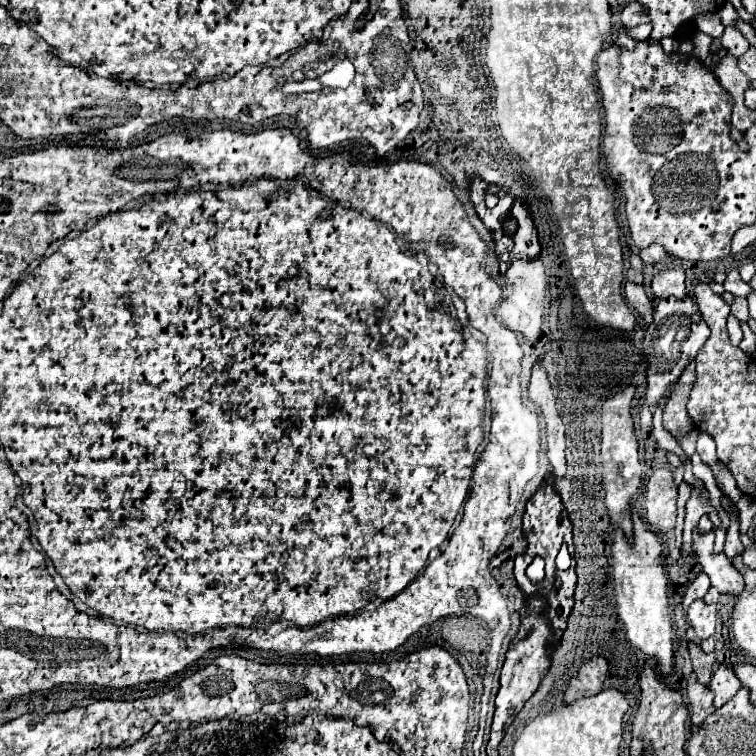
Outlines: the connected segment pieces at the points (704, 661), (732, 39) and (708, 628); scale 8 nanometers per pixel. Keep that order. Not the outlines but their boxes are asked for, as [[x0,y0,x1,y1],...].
[[688,644,716,684],[720,26,750,58],[688,600,716,638]]

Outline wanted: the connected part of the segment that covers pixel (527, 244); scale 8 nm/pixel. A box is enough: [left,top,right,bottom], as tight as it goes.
[496,200,542,274]

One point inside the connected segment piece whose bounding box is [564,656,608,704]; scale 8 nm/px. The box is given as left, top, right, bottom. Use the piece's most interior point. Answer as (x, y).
(591, 676)

